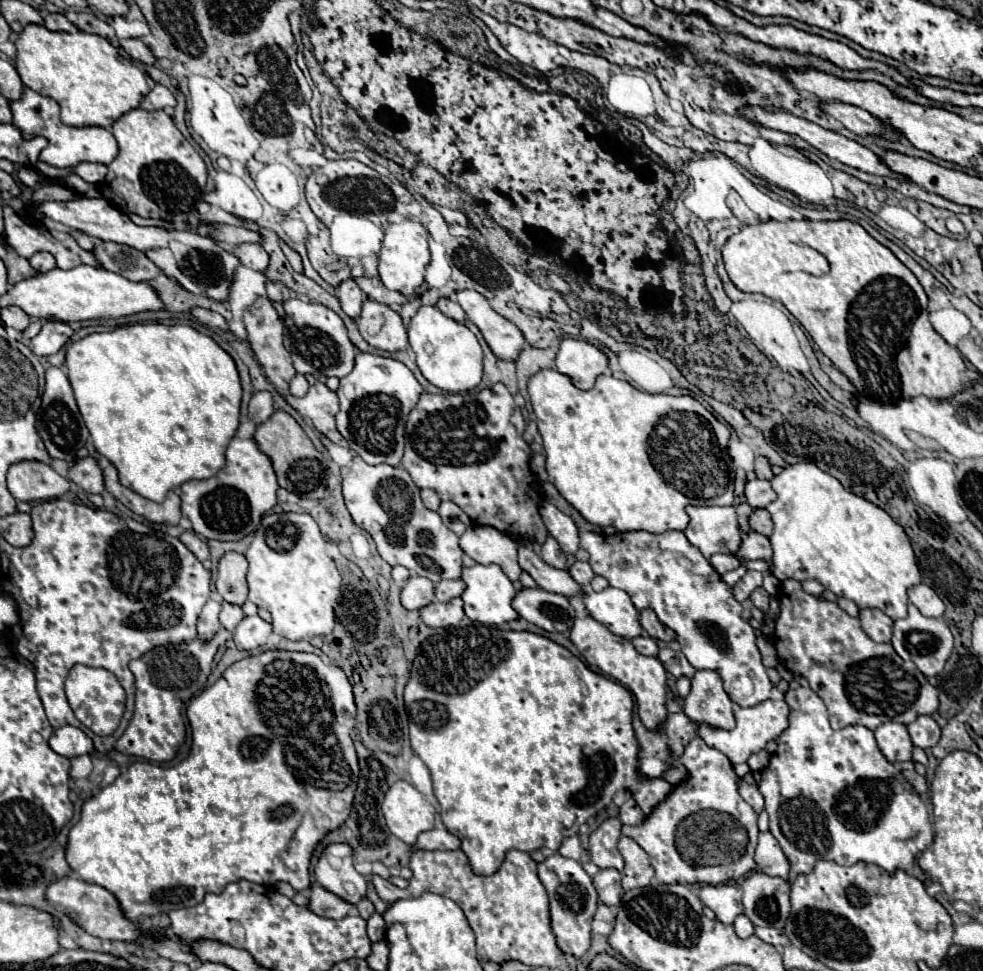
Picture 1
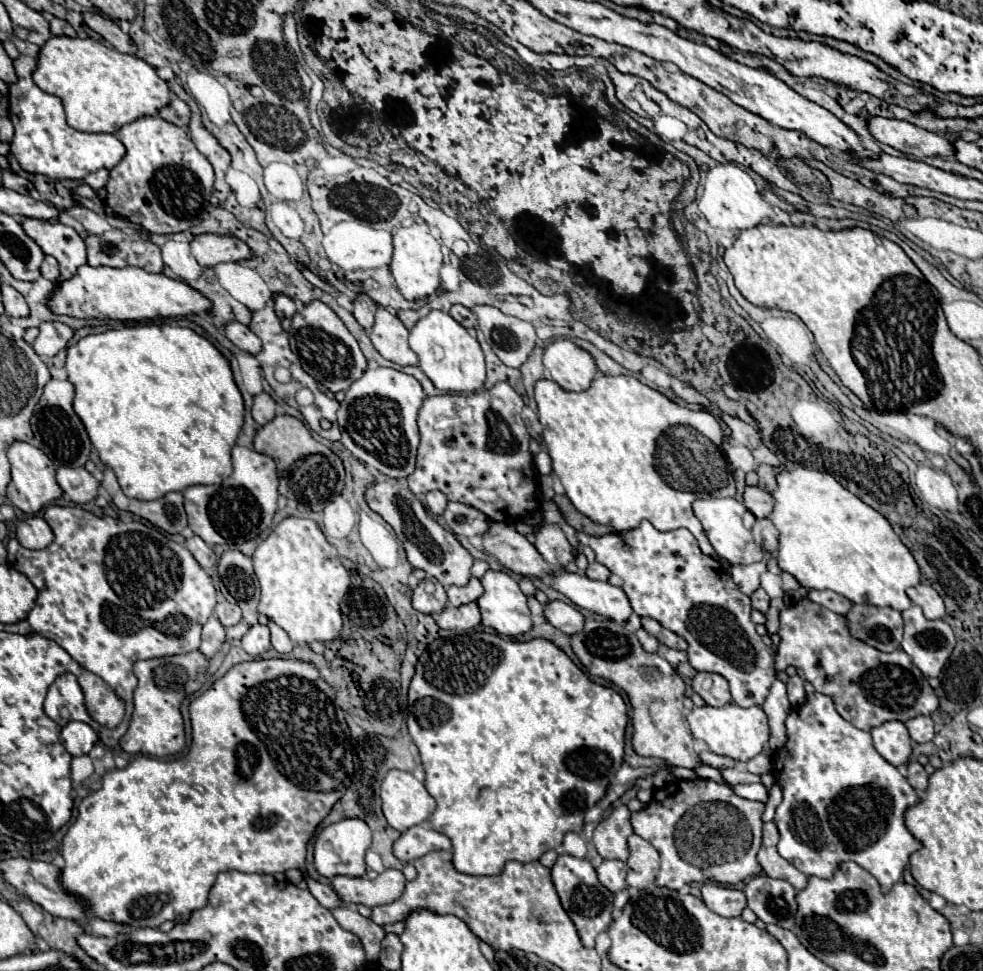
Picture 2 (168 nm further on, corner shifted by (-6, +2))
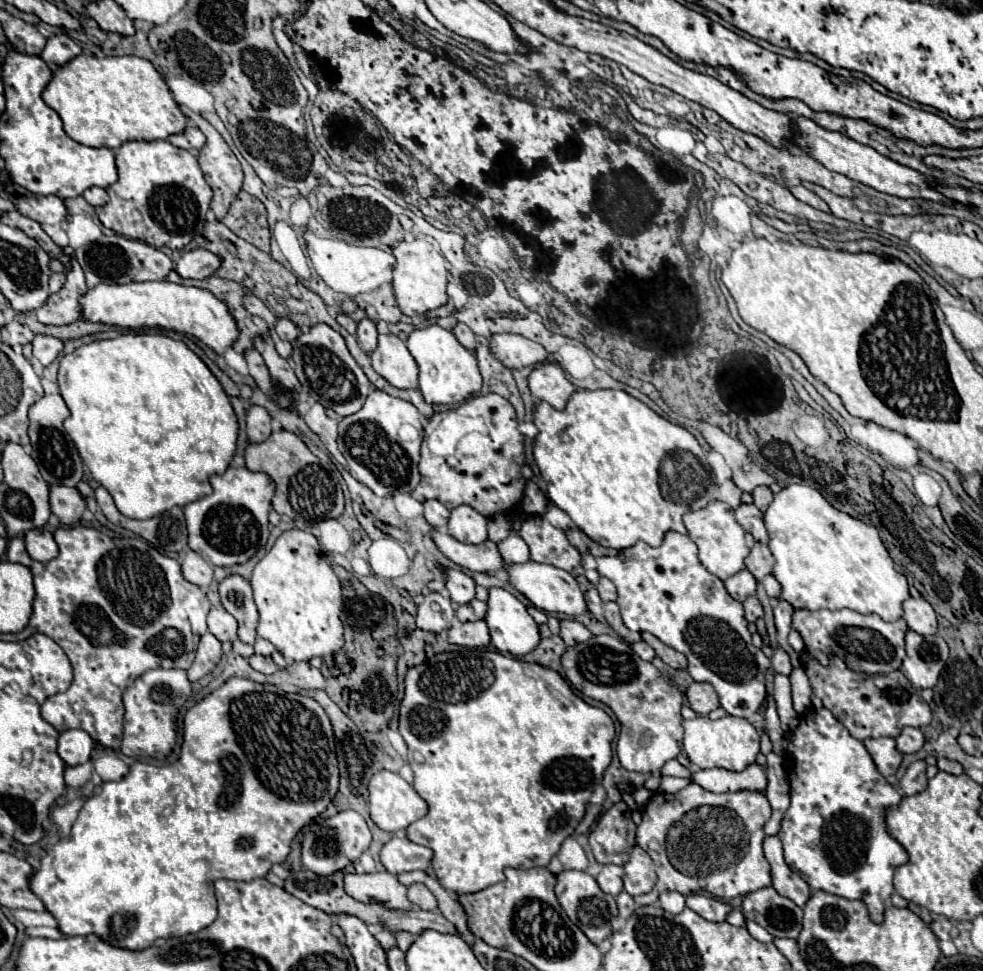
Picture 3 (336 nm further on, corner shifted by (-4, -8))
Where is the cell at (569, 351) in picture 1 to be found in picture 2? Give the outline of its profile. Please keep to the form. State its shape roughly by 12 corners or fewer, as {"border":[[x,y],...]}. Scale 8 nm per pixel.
{"border":[[570,339],[544,349],[548,377],[566,391],[588,389],[594,357]]}

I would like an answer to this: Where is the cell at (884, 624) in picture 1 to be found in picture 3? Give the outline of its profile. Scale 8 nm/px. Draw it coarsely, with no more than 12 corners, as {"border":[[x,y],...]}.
{"border":[[794,609],[792,627],[824,667],[900,669],[906,621],[852,609]]}

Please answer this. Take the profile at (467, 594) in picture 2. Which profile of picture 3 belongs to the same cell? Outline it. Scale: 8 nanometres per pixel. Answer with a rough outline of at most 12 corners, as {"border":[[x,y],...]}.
{"border":[[474,599],[456,607],[460,621],[480,621],[486,603]]}

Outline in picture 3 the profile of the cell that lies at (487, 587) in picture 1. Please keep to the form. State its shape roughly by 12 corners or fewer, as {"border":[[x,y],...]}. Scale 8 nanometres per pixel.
{"border":[[490,589],[492,645],[524,657],[540,643],[538,623],[506,589]]}

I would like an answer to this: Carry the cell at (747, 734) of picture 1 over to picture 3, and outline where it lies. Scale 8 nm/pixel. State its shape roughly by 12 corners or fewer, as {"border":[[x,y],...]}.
{"border":[[746,719],[682,721],[684,753],[700,769],[742,771],[760,753]]}

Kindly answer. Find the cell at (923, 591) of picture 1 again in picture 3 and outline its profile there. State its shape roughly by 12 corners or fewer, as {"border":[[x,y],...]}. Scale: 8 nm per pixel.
{"border":[[924,599],[902,603],[908,629],[936,633],[936,613]]}

